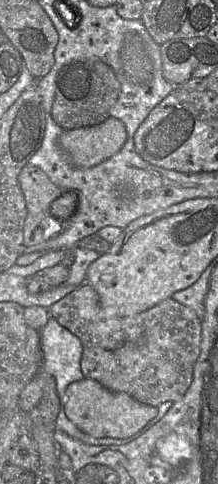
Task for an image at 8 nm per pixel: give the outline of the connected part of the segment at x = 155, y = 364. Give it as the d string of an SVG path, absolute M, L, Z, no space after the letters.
M83 283L54 303L49 313L80 339L83 348L80 367L85 378L97 381L110 391L126 393L140 403L155 407L166 401L176 402L187 391L201 344L201 324L193 309L168 298L144 312L120 317L107 312L96 291L88 283Z

